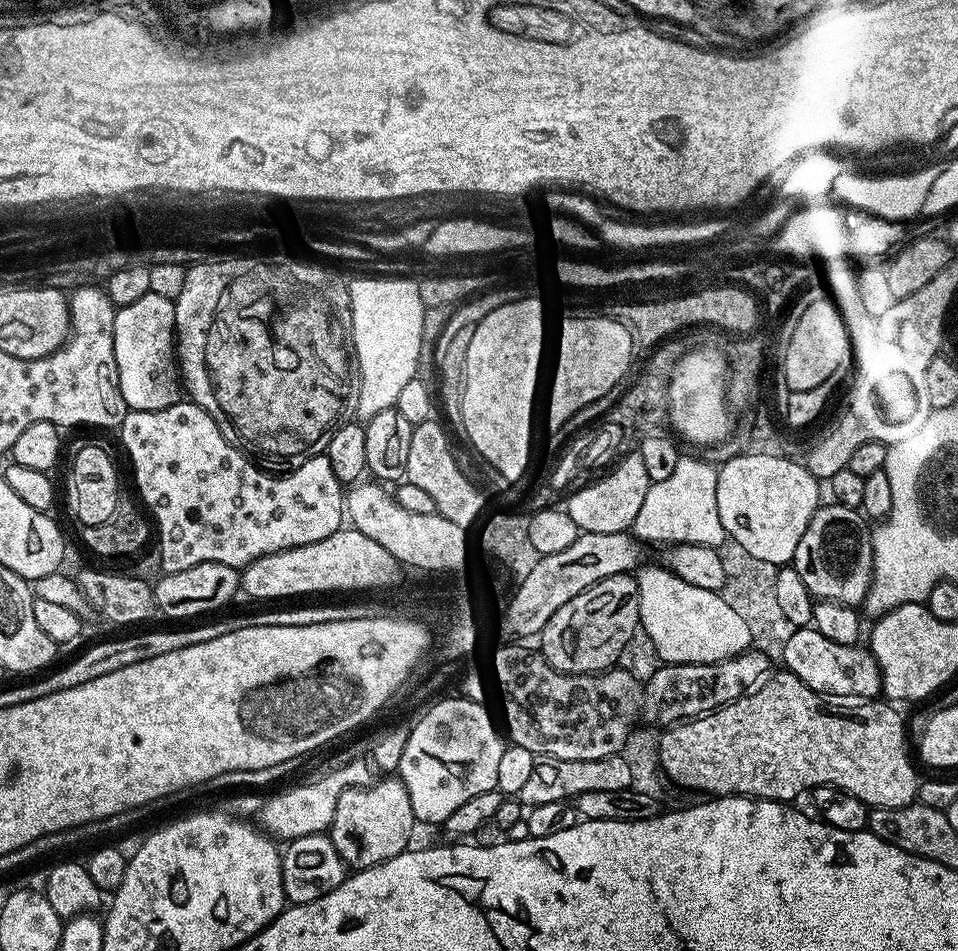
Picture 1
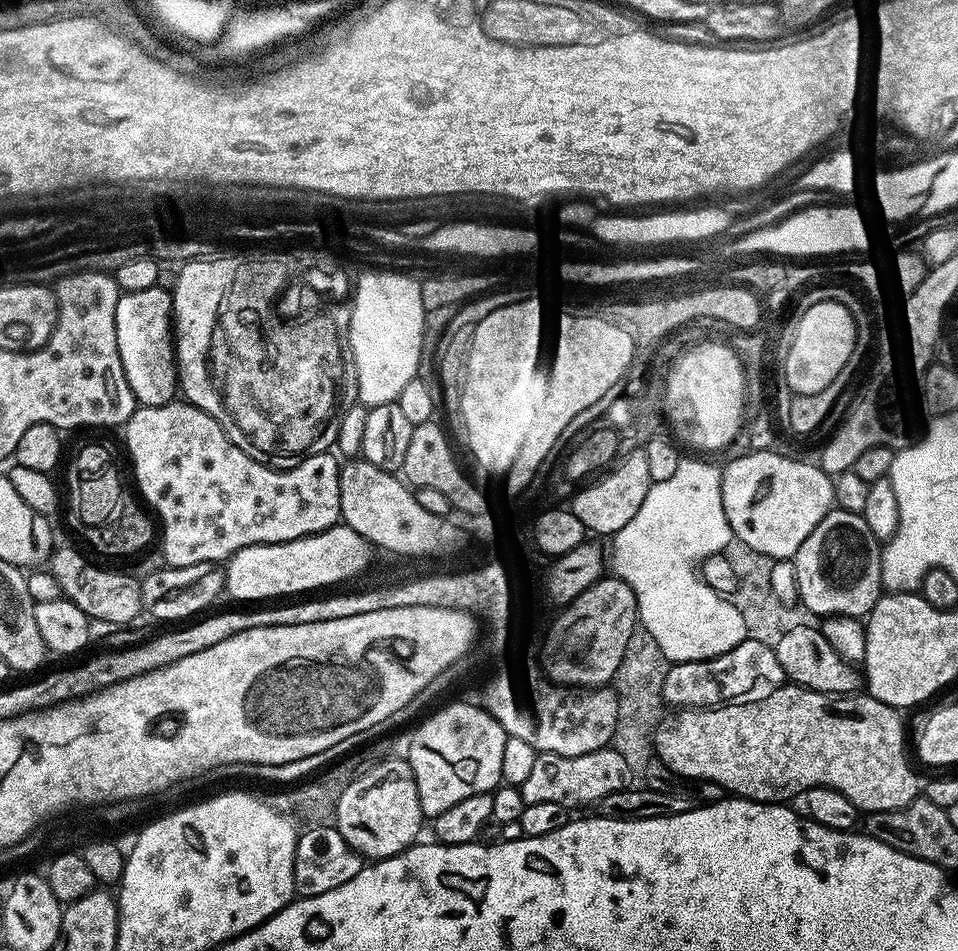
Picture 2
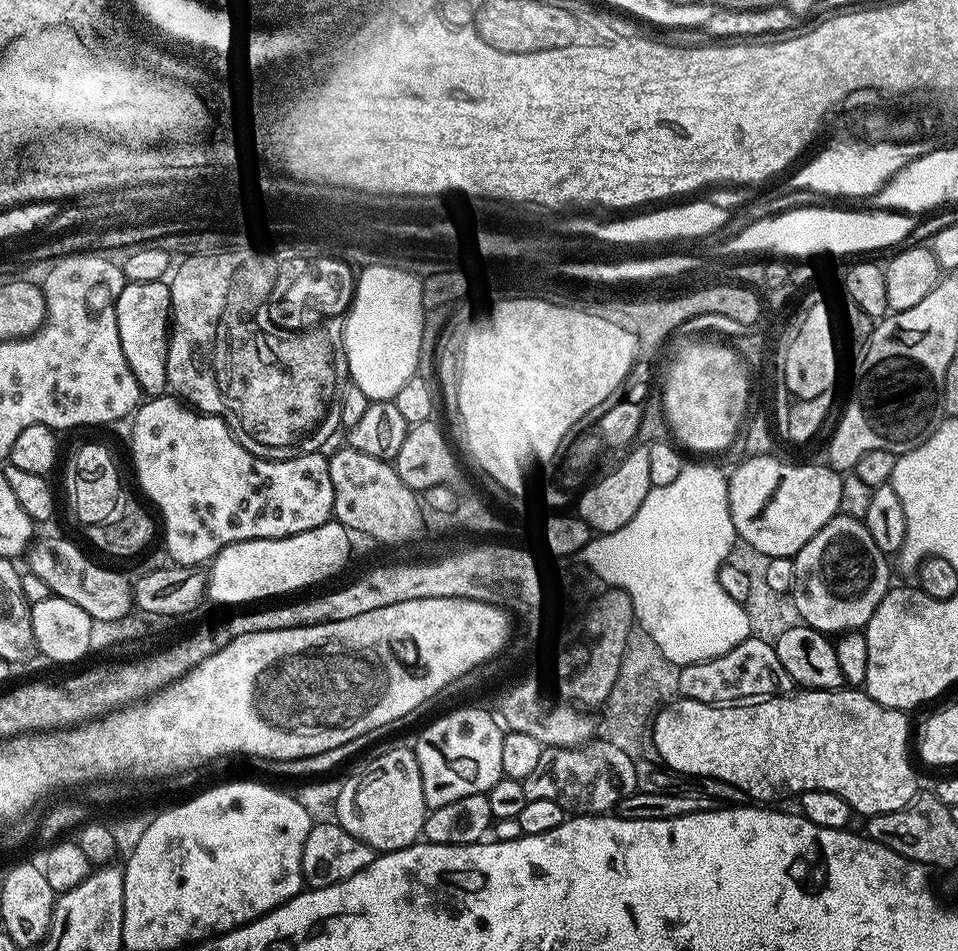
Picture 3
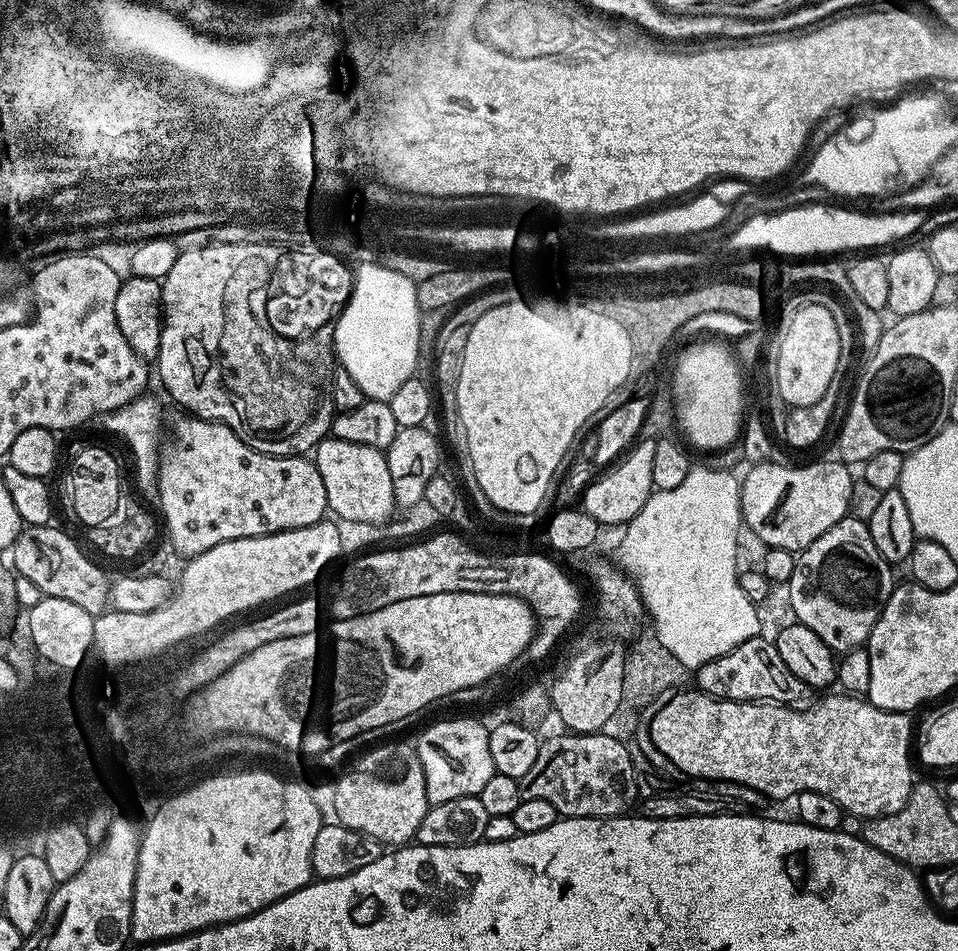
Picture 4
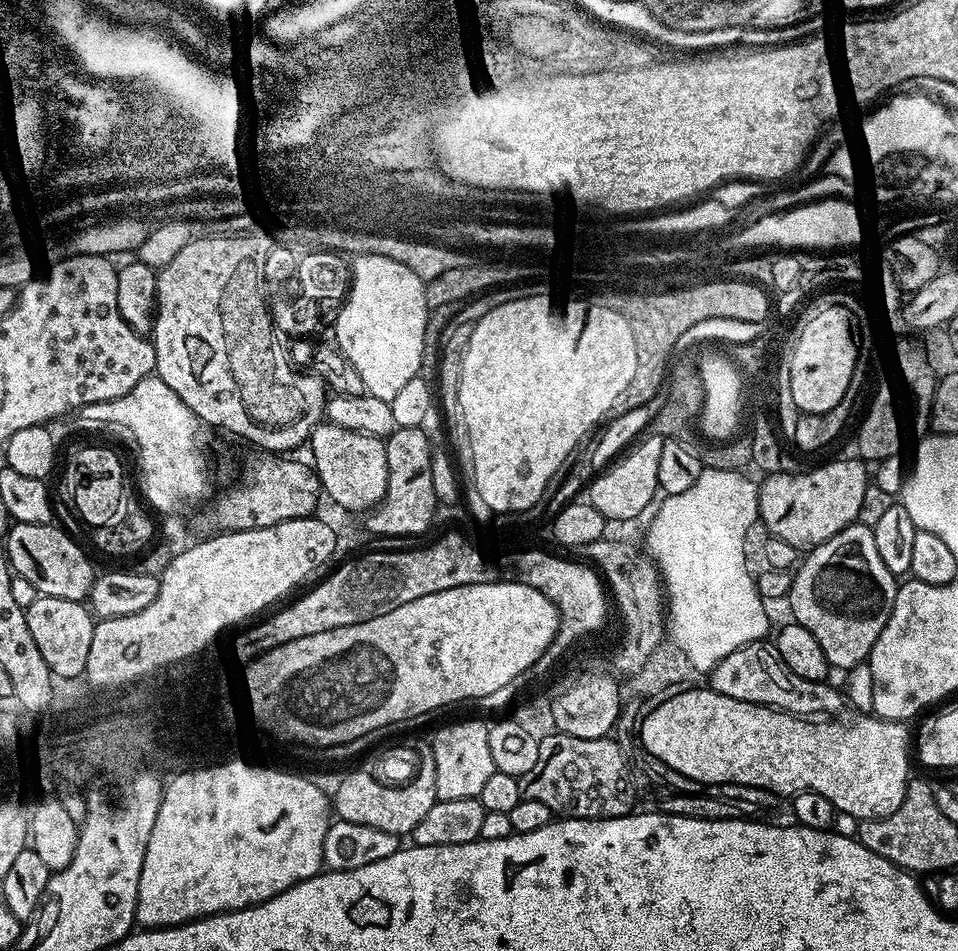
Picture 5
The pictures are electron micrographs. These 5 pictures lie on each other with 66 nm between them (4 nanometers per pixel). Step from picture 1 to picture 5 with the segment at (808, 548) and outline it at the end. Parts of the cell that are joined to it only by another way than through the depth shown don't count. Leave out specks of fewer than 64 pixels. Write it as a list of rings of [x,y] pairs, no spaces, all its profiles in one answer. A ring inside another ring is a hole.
[[[860,523],[851,524],[843,528],[838,534],[834,534],[834,538],[830,538],[826,542],[819,544],[817,548],[811,549],[805,556],[808,557],[806,557],[805,560],[803,557],[795,569],[792,578],[792,588],[786,597],[787,604],[792,608],[793,621],[797,624],[801,624],[806,630],[810,630],[810,634],[814,634],[814,638],[818,638],[818,646],[822,646],[822,654],[826,654],[829,665],[831,665],[833,669],[841,668],[841,670],[847,670],[865,663],[870,654],[870,650],[874,646],[874,642],[878,642],[878,634],[882,634],[882,626],[886,626],[886,622],[890,618],[890,610],[894,606],[894,598],[896,597],[898,587],[897,577],[892,575],[890,570],[886,568],[885,563],[882,562],[881,555],[878,554],[873,529]]]

